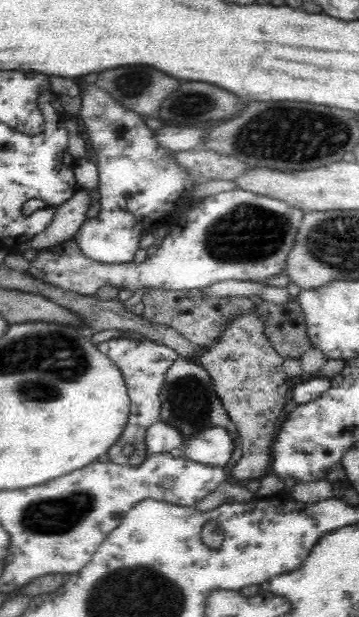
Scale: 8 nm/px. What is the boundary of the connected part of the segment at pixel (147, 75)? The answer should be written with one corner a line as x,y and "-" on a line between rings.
124,65
120,69
110,69
110,71
102,71
96,79
96,85
108,91
122,107
130,109
141,116
152,115
160,109
162,101
174,91
178,89
178,81
166,73
160,73
148,65

